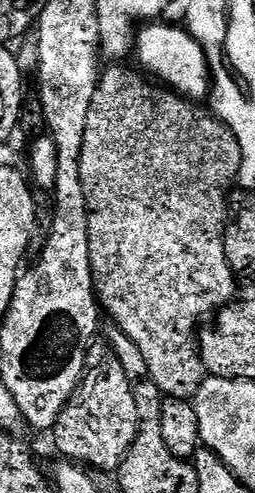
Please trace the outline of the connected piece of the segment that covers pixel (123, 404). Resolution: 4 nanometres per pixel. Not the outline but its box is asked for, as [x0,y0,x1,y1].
[53,355,139,473]

